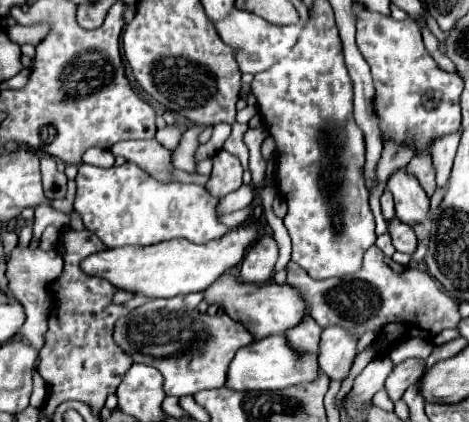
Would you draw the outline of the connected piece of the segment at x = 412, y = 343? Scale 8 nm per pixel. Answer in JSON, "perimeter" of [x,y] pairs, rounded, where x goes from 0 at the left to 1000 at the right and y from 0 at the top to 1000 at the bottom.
{"perimeter":[[[859,803],[834,825],[829,846],[840,865],[870,848],[910,851],[921,834],[921,815],[900,803]]]}

